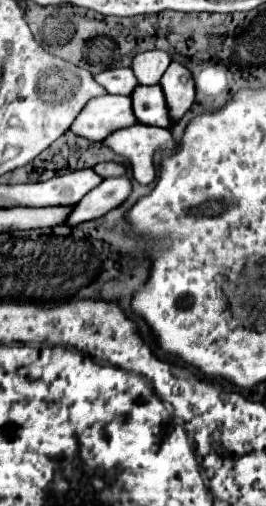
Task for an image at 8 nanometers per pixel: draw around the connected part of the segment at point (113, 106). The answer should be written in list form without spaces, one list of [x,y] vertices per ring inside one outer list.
[[[104,95],[92,99],[88,107],[84,107],[84,111],[76,117],[76,123],[72,123],[70,131],[92,141],[104,141],[114,131],[136,123],[138,119],[132,111],[130,97]]]

